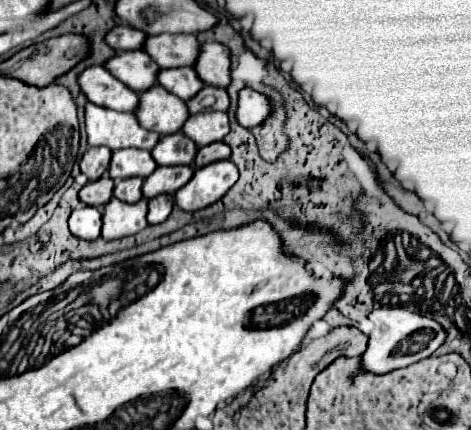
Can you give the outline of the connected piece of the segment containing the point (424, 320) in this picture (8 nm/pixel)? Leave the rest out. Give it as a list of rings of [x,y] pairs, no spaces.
[[[382,307],[374,309],[370,315],[374,329],[368,339],[368,349],[362,355],[362,367],[372,373],[386,373],[394,369],[408,367],[420,359],[430,357],[448,337],[446,329],[432,317],[404,309],[404,307]]]

